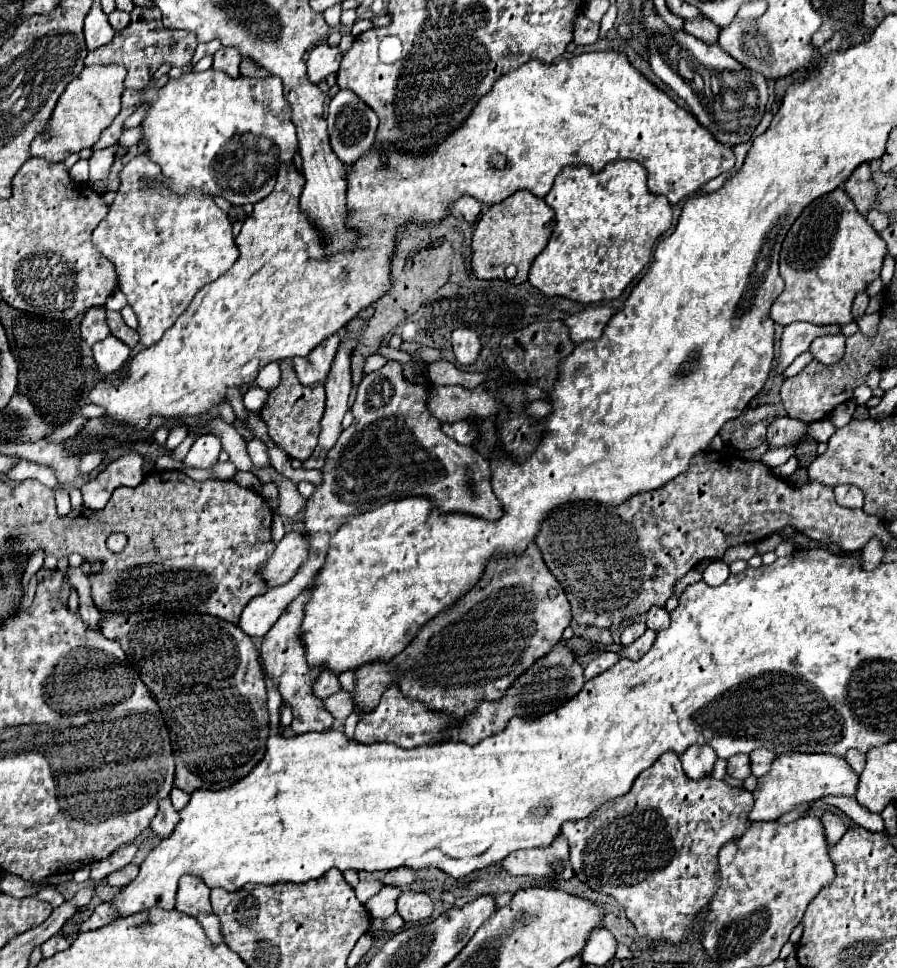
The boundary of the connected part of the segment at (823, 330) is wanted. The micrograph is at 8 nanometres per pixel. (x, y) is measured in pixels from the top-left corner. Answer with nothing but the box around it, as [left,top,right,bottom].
[776,322,840,374]

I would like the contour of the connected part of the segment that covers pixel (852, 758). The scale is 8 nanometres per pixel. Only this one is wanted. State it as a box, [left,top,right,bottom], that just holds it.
[844,750,866,774]

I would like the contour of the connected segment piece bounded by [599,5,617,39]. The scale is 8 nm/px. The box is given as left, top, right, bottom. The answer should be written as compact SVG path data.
M611 5L600 22L600 33L599 33L600 39L606 37L608 29L611 29L611 27L614 25L616 17L617 17L617 8L615 5Z

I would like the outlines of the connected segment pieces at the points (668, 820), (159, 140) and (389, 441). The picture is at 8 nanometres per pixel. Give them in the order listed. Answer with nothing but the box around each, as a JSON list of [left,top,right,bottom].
[[562,754,752,942],[142,70,296,206],[238,360,502,638]]

